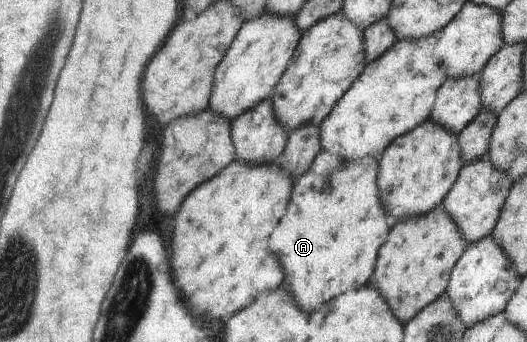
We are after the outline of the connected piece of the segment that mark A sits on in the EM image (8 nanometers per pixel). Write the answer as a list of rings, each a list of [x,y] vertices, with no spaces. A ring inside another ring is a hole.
[[[321,150],[312,167],[302,177],[296,177],[298,181],[294,185],[298,183],[298,189],[294,189],[294,205],[290,205],[286,221],[274,229],[270,245],[274,245],[274,253],[282,257],[282,265],[290,273],[290,281],[286,281],[288,289],[294,289],[294,297],[310,313],[330,299],[372,280],[378,249],[396,223],[386,211],[376,185],[379,163],[376,155],[343,160]]]

